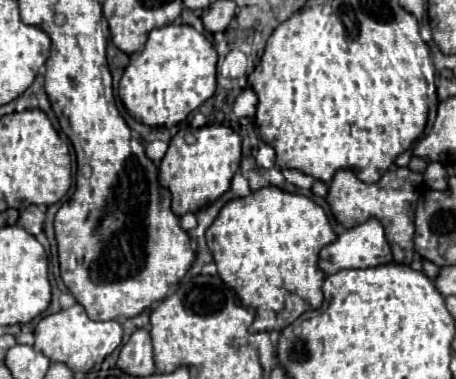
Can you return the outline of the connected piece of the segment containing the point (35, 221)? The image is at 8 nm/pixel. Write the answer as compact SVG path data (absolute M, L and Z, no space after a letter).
M27 206L19 220L17 220L17 226L25 228L29 234L39 234L43 230L43 220L45 220L45 212L39 208L39 206Z

